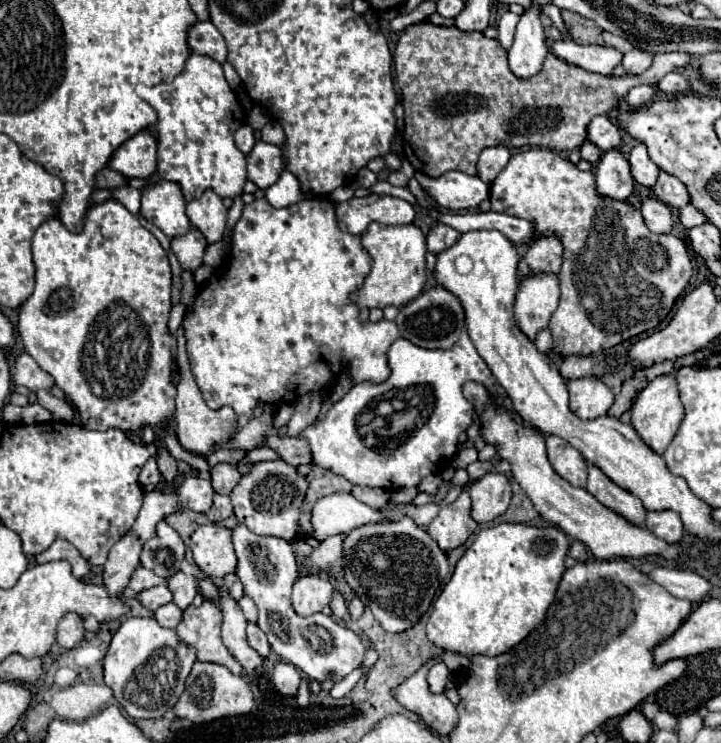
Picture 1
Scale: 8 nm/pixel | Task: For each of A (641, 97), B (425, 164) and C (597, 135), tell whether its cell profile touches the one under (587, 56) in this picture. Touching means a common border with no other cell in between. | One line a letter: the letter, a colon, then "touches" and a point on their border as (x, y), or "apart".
A: apart
B: touches (579, 66)
C: apart

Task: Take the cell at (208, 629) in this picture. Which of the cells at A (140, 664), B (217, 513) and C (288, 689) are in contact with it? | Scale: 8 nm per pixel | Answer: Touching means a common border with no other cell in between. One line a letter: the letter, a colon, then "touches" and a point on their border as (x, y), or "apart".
A: touches (186, 643)
B: apart
C: apart

